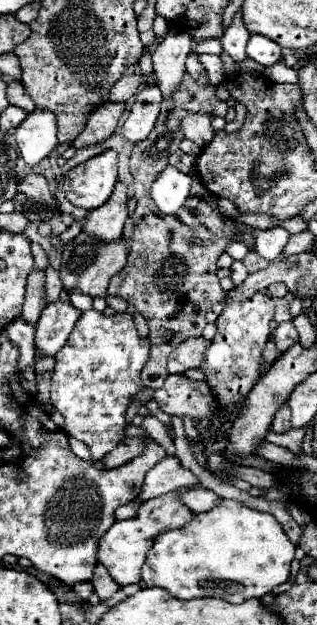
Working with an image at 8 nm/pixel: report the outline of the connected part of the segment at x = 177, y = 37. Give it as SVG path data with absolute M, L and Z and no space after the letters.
M170 30L168 36L156 46L156 50L152 52L152 62L154 62L154 74L156 74L156 84L162 92L162 98L170 98L184 74L186 74L186 58L190 54L190 34L188 32L178 32L178 30Z

